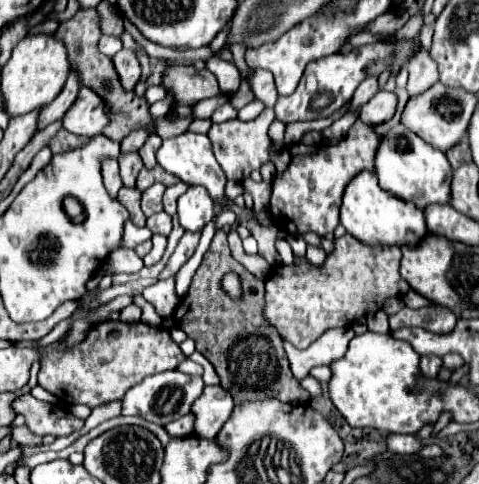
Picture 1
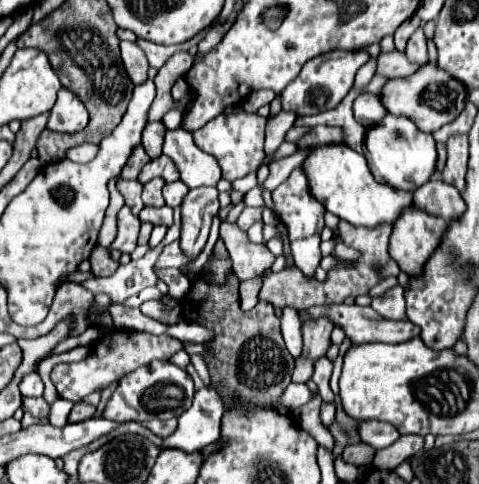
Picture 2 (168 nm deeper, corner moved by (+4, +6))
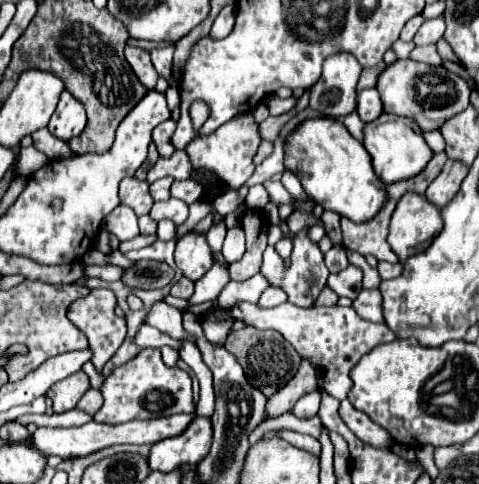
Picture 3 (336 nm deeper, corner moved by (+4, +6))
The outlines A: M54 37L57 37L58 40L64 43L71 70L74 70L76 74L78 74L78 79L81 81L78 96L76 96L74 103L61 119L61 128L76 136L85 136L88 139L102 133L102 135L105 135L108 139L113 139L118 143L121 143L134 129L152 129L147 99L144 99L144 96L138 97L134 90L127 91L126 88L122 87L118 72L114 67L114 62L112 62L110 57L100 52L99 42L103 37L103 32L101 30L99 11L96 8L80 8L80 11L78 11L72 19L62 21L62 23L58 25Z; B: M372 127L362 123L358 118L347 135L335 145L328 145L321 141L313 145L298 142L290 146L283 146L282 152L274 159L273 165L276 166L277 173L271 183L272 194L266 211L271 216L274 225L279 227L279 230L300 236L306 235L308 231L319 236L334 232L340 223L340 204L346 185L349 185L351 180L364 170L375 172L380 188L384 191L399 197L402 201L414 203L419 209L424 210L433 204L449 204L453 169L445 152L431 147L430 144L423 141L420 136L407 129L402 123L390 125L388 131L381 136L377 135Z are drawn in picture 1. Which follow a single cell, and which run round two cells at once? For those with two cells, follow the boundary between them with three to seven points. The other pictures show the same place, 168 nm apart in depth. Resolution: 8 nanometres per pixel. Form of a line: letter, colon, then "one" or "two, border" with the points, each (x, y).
A: two, border (81, 86), (87, 86), (104, 104), (104, 112), (108, 117), (108, 121), (101, 132)
B: two, border (381, 136), (375, 150), (373, 170)

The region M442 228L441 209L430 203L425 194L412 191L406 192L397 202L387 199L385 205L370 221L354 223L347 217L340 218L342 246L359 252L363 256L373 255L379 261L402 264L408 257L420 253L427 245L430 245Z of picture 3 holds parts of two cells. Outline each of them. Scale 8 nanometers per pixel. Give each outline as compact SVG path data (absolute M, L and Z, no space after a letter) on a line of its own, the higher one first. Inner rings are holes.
M406 192L395 207L392 219L389 223L388 244L392 251L396 253L399 263L404 263L408 257L420 253L423 249L430 245L432 239L438 235L443 228L443 220L441 209L430 203L426 199L425 194Z
M392 199L378 210L370 221L354 223L347 217L341 216L340 229L342 246L349 250L366 255L373 255L379 261L398 263L396 253L388 244L389 223L397 205Z

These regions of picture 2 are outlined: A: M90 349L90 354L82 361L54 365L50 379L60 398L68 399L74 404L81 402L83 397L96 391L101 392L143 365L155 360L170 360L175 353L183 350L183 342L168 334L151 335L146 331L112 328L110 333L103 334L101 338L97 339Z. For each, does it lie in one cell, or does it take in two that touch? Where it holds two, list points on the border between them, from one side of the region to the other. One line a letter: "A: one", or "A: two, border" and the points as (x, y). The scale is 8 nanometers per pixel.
A: one

